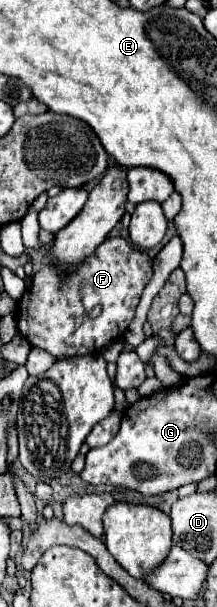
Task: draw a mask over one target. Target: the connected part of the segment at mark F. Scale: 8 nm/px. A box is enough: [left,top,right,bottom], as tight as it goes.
[17,238,153,360]

